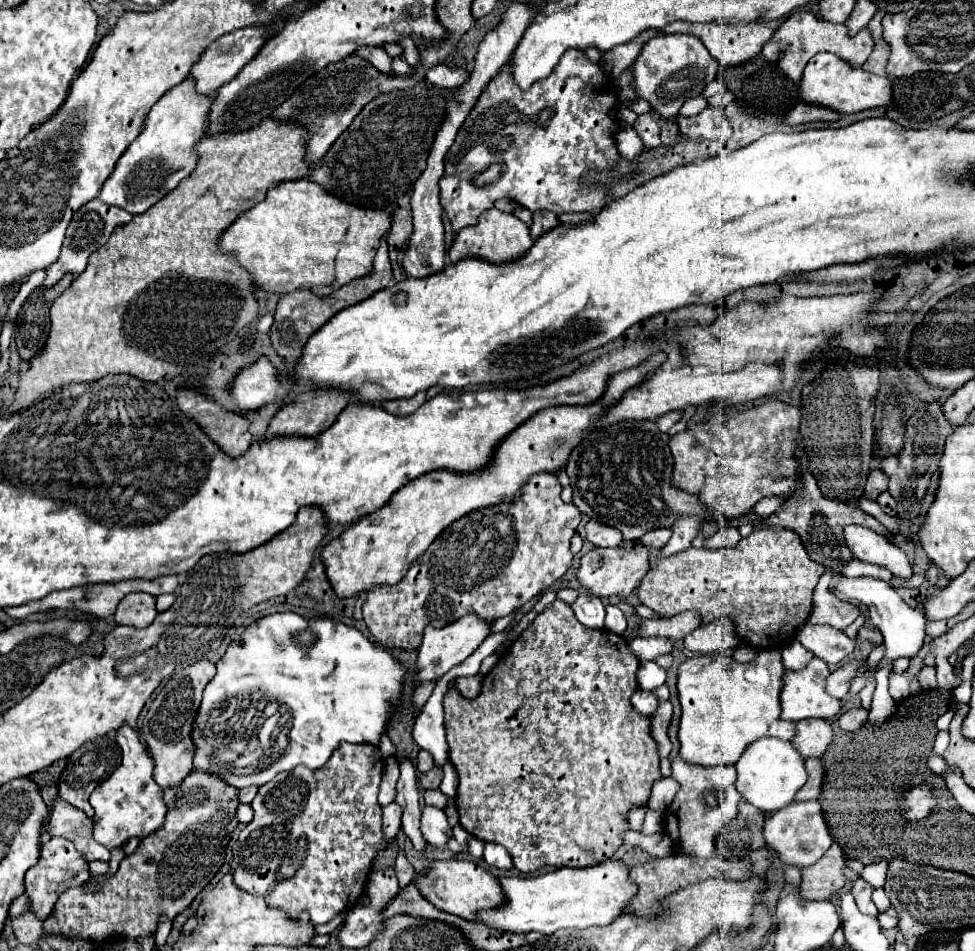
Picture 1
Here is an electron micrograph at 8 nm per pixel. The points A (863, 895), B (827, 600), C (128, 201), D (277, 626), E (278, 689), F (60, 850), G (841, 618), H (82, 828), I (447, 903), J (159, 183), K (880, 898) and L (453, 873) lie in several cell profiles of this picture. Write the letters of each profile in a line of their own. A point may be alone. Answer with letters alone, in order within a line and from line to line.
A
B G
C J
D E
F
H
I L
K

